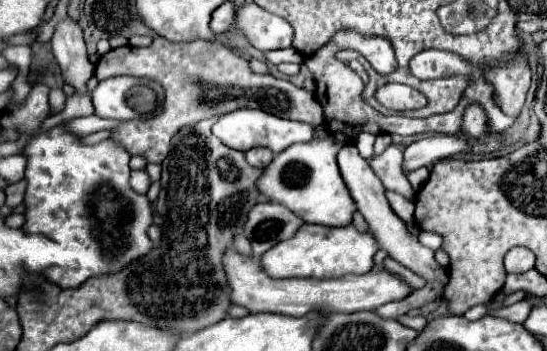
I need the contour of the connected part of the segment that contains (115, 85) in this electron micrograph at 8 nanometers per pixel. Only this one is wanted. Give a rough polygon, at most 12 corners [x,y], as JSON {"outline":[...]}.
{"outline":[[110,77],[92,91],[98,117],[138,119],[126,95],[136,85],[155,91],[157,103],[165,93],[155,81]]}

